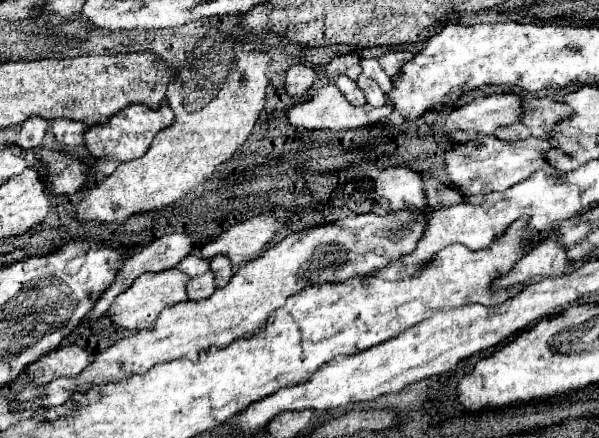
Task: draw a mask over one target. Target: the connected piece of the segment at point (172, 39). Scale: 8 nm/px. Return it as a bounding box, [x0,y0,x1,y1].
[76,16,272,224]

